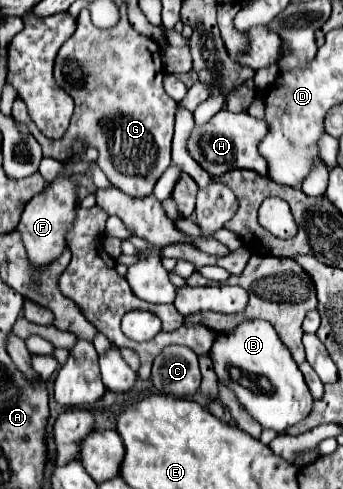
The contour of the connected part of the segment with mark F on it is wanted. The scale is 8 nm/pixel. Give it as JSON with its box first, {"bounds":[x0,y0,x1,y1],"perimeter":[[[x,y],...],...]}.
{"bounds":[18,176,76,268],"perimeter":[[[58,176],[46,190],[42,190],[40,194],[36,194],[24,208],[20,224],[18,224],[18,232],[22,234],[24,246],[28,250],[28,258],[34,266],[44,268],[46,264],[50,264],[52,260],[56,260],[64,246],[66,246],[66,230],[70,228],[72,220],[74,220],[74,210],[76,210],[76,184],[72,178],[68,176]]]}

